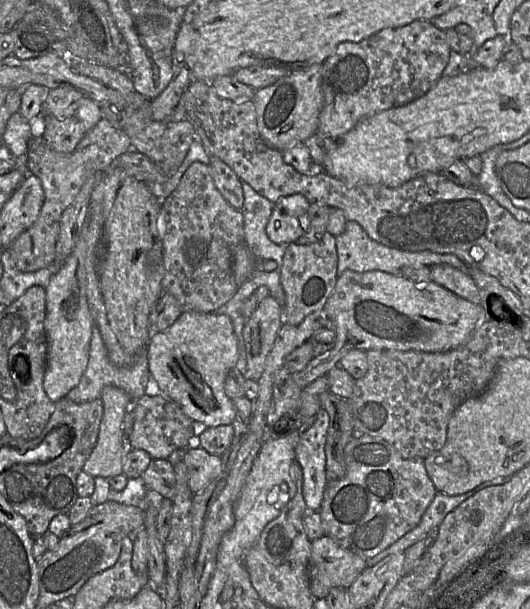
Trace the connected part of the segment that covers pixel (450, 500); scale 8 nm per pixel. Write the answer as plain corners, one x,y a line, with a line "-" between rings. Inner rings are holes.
498,477
485,481
474,489
461,495
450,496
437,492
433,501
423,514
419,524
391,546
373,558
368,559
366,567
375,565
389,555
405,552
413,544
424,538
429,532
432,530
438,530
446,515
457,508
463,501
471,497
473,494
489,486
502,485
508,480
509,477

